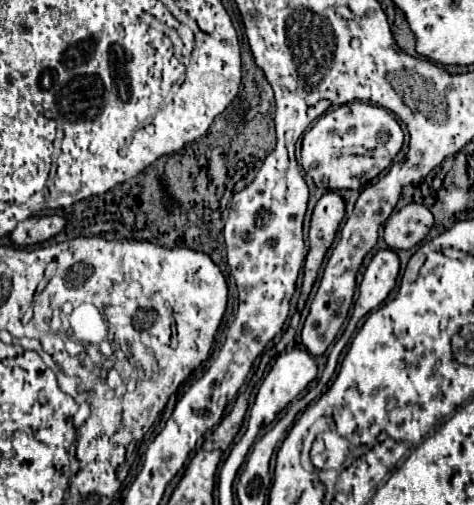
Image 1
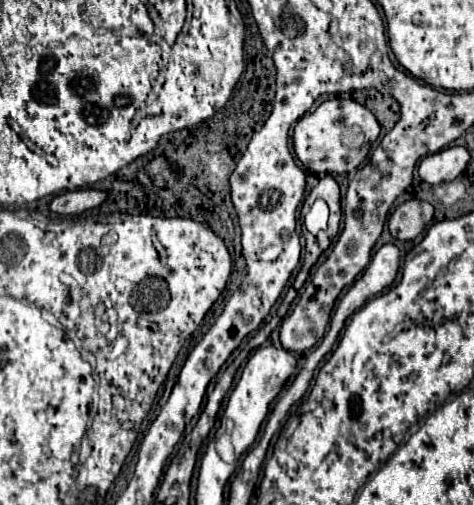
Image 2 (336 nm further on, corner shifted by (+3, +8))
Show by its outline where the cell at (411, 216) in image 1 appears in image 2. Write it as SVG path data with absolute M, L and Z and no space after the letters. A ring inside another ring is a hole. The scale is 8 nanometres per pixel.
M416 198L408 200L392 212L388 220L390 234L398 240L414 240L430 224L432 214L434 214L432 204L416 200Z

